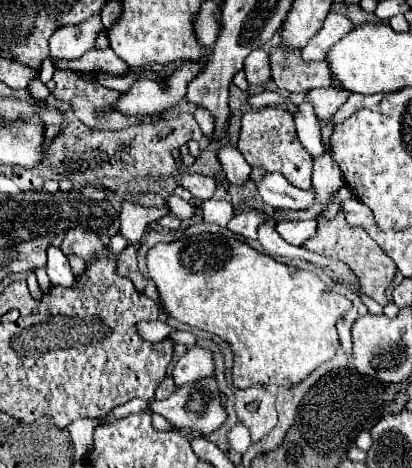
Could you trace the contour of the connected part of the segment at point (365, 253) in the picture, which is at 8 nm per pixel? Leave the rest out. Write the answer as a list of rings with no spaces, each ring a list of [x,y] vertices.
[[[342,210],[332,219],[321,218],[317,222],[317,234],[304,243],[304,248],[310,252],[316,252],[316,254],[332,256],[332,258],[338,258],[338,260],[346,262],[354,270],[354,274],[356,274],[356,278],[358,278],[358,282],[362,286],[362,292],[384,306],[386,304],[384,290],[388,288],[388,284],[392,282],[394,272],[396,272],[394,262],[384,254],[384,250],[362,228],[348,226]]]

